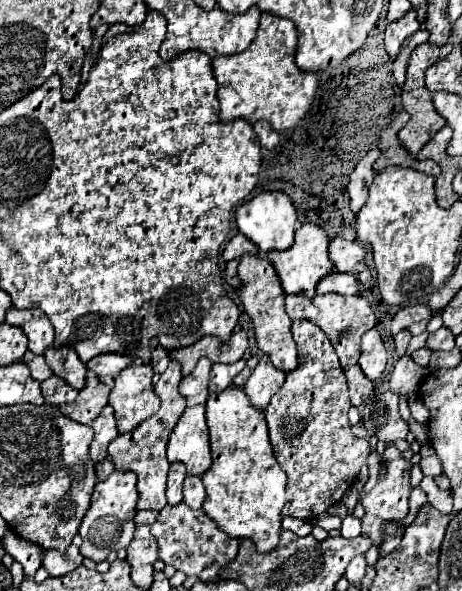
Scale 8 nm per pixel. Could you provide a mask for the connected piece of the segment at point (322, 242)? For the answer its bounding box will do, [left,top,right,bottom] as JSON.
[266,224,334,298]

